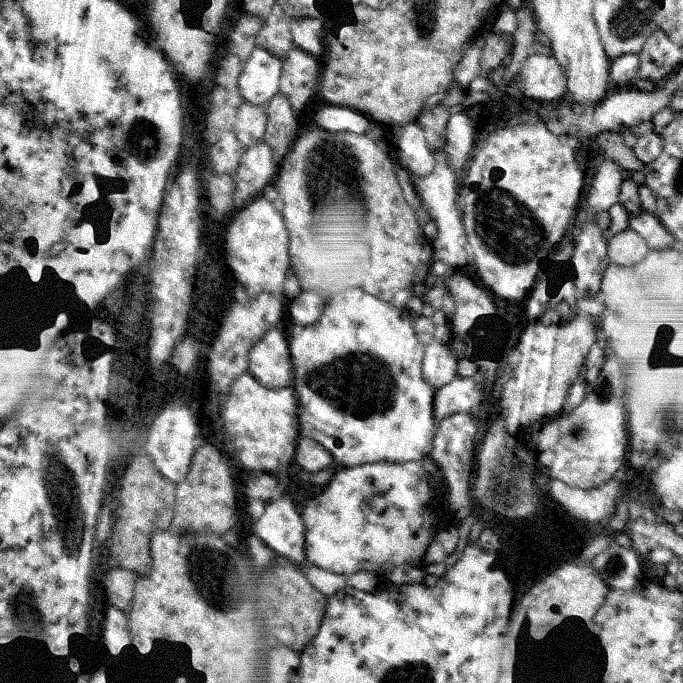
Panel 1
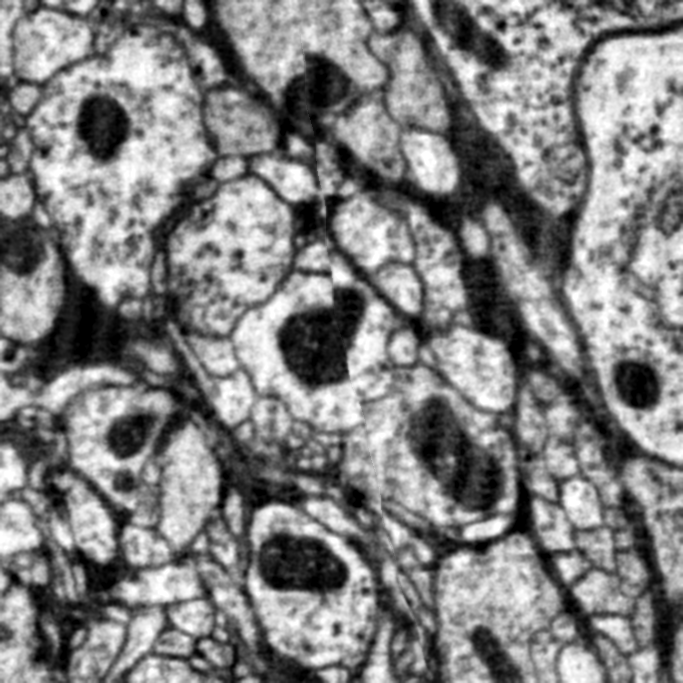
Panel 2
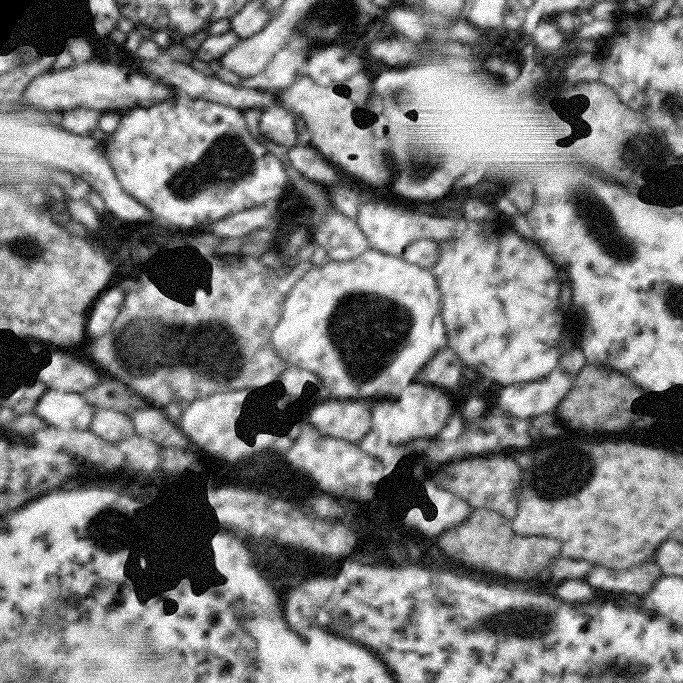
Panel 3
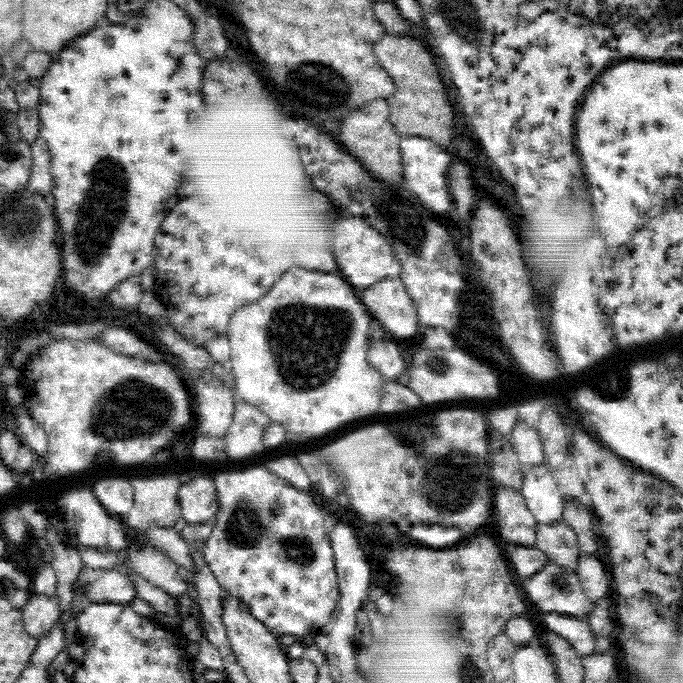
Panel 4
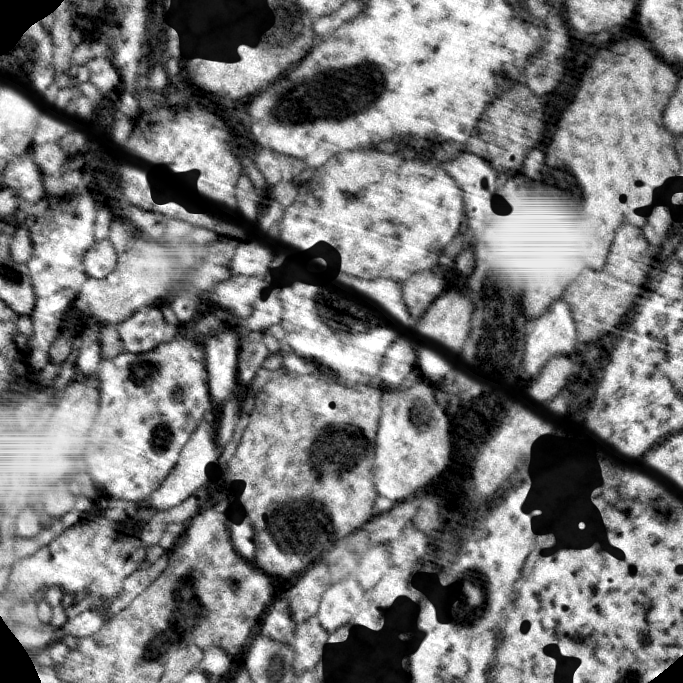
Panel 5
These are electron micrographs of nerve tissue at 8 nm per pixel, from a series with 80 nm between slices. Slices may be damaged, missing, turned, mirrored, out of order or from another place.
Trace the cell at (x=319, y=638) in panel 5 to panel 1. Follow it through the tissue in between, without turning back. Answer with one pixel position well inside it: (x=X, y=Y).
(x=275, y=34)

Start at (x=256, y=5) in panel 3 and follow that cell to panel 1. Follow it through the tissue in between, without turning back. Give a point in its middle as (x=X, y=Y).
(x=644, y=222)

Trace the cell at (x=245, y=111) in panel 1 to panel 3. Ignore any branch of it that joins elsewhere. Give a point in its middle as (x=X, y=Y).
(x=113, y=427)

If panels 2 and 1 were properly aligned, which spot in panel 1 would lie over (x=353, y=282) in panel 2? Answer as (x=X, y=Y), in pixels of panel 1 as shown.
(x=309, y=397)

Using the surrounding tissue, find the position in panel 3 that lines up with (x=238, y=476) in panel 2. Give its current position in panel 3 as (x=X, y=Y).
(x=325, y=186)

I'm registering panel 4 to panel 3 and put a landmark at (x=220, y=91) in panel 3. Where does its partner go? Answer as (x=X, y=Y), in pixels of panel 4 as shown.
(x=200, y=570)

